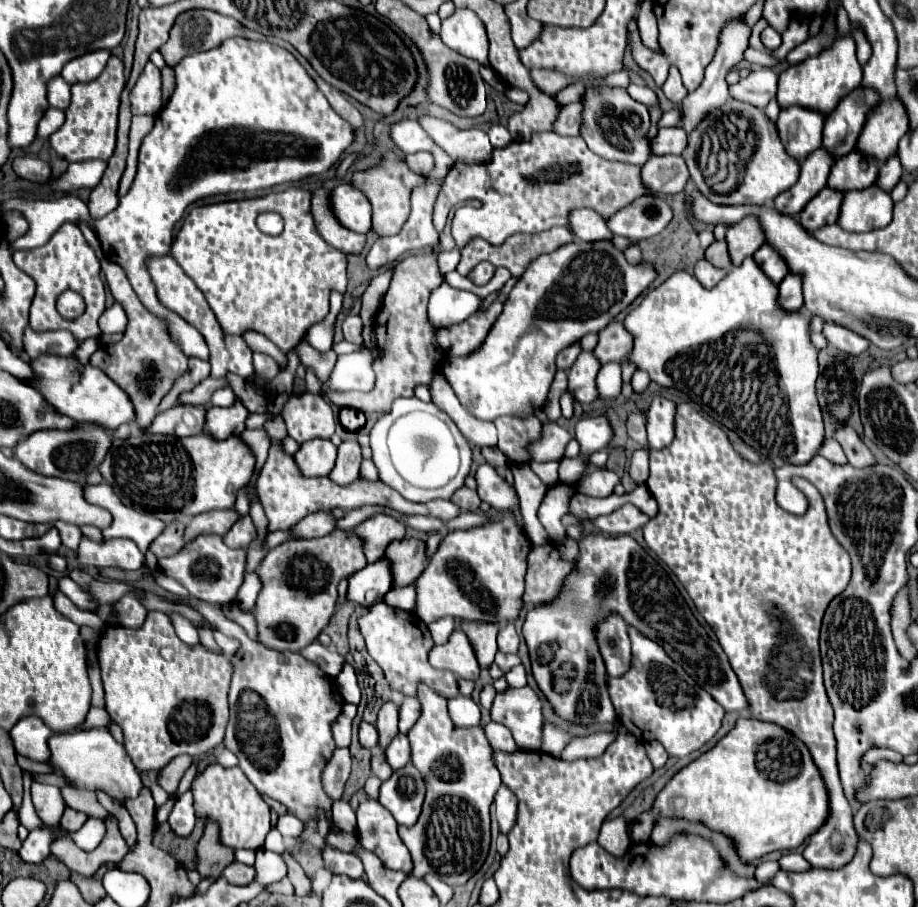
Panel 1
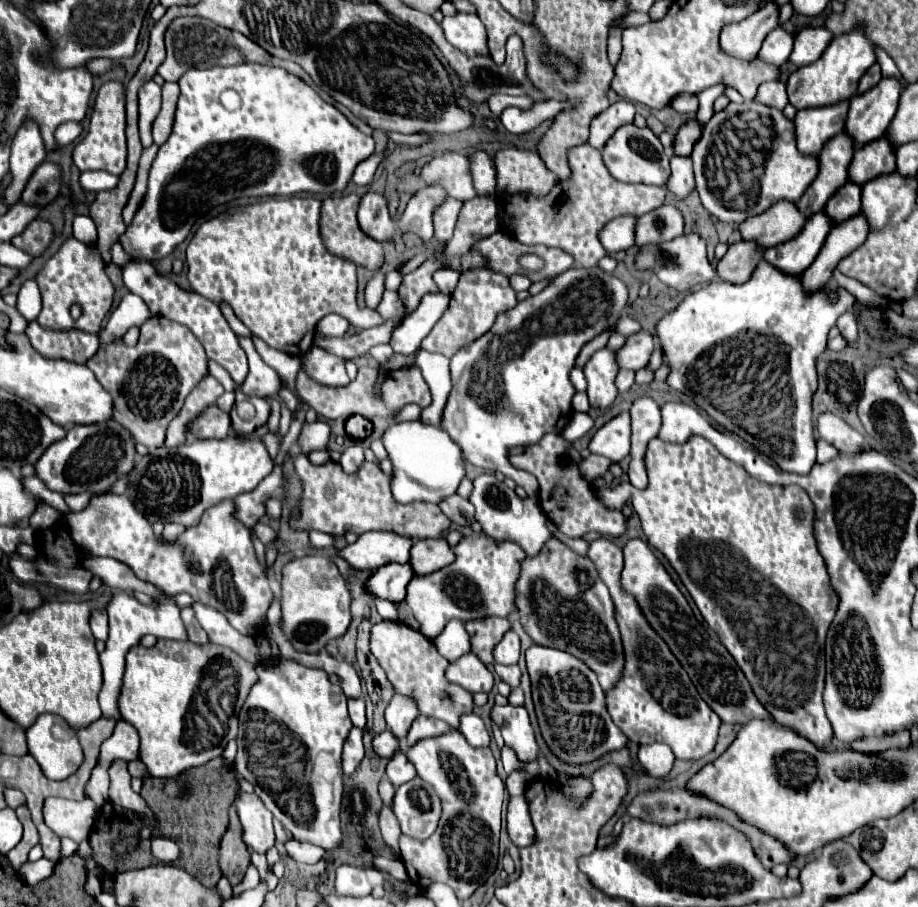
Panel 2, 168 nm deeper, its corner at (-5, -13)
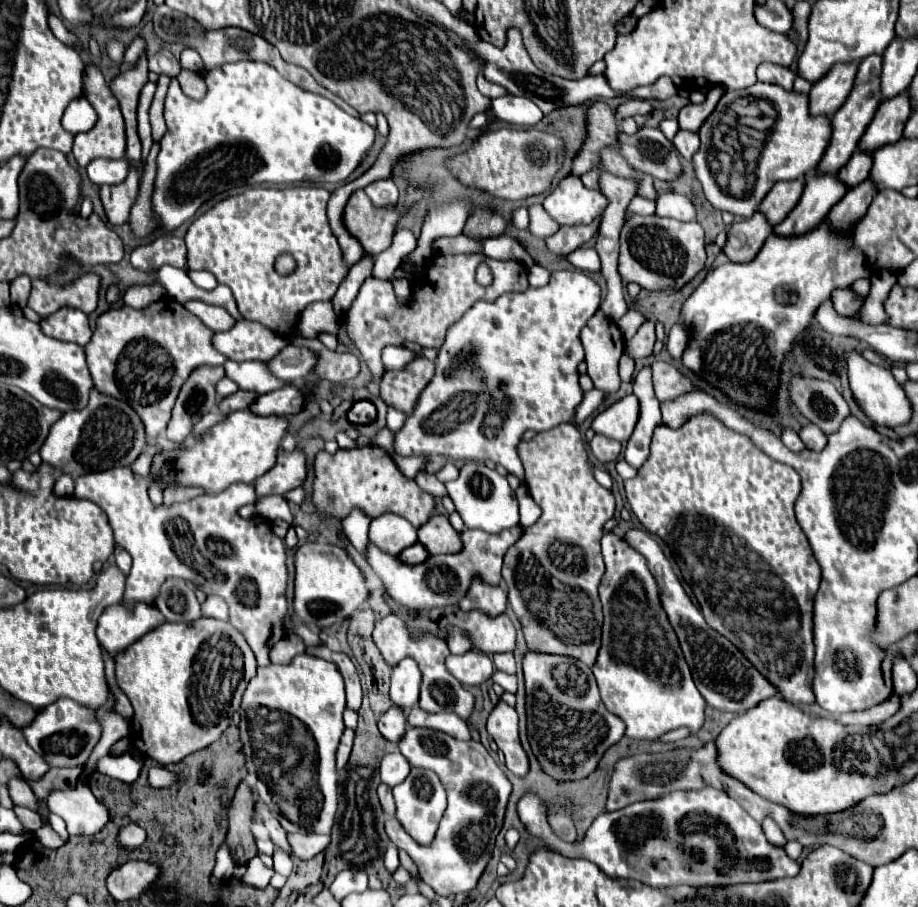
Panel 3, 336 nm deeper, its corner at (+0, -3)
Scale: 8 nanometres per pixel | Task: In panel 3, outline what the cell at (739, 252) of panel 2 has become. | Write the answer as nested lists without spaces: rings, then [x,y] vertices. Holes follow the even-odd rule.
[[[755,212],[749,220],[735,222],[727,230],[727,242],[723,254],[731,262],[749,262],[757,256],[771,230],[773,228],[765,222],[765,216],[761,216],[761,212]]]

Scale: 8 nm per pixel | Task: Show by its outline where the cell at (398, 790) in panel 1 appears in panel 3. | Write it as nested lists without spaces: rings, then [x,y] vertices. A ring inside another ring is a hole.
[[[411,768],[409,776],[393,788],[393,796],[395,796],[395,804],[397,804],[397,820],[417,842],[429,844],[437,830],[437,822],[441,820],[445,806],[447,806],[445,788],[439,782],[437,774],[431,770],[425,770],[425,768]]]

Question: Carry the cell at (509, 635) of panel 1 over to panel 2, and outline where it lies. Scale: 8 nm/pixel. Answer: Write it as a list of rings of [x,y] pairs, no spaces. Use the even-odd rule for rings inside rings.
[[[508,630],[494,646],[494,660],[498,664],[516,664],[520,656],[520,638],[514,630]]]

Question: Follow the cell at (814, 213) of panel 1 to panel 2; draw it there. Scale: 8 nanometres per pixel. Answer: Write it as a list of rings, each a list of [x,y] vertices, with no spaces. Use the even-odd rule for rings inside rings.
[[[844,184],[842,188],[838,188],[838,192],[828,200],[826,204],[826,214],[838,224],[844,222],[852,216],[856,216],[860,212],[860,194],[862,194],[862,186],[858,184]]]

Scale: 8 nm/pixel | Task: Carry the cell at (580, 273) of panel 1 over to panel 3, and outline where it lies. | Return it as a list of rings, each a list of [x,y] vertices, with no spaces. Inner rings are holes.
[[[557,270],[557,272],[551,272],[549,284],[543,286],[543,288],[529,288],[525,292],[509,292],[509,294],[497,298],[495,302],[477,302],[473,306],[473,310],[469,310],[461,318],[461,322],[457,322],[449,328],[449,334],[447,334],[443,346],[439,348],[433,382],[429,382],[429,386],[423,390],[421,402],[417,402],[417,412],[413,412],[405,420],[403,428],[395,434],[395,452],[403,454],[403,456],[447,456],[447,458],[455,458],[455,460],[471,460],[471,458],[473,460],[491,460],[495,464],[505,466],[507,472],[517,476],[519,480],[525,480],[523,464],[517,456],[517,444],[519,444],[521,436],[527,430],[549,430],[557,424],[571,422],[575,406],[583,398],[583,392],[579,390],[579,372],[577,372],[579,362],[583,362],[583,346],[581,346],[581,340],[579,340],[579,332],[587,324],[587,320],[597,312],[599,300],[601,300],[599,284],[593,278],[589,278],[583,272]]]

